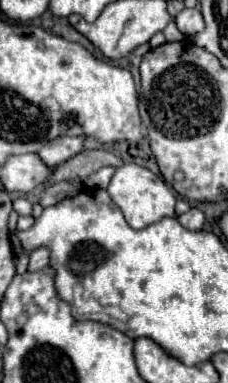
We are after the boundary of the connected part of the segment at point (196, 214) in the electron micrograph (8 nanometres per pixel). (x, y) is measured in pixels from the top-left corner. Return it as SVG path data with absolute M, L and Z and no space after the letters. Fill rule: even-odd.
M191 208L187 214L179 216L177 220L179 220L179 224L183 224L183 228L193 230L193 232L201 230L203 224L205 224L205 216L203 216L203 212L199 208Z

